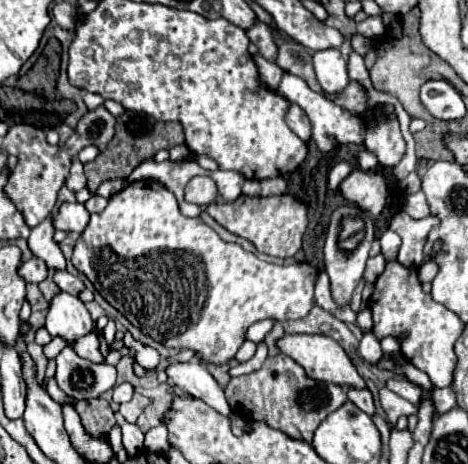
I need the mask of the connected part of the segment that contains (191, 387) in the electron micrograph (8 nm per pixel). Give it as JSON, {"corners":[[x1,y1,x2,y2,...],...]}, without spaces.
{"corners":[[171,363,165,367,167,377,185,393,203,399,207,405,211,405,215,411,219,411,221,415,231,415,231,407,225,399,223,387,215,381,215,377,207,371,205,365,201,363]]}

